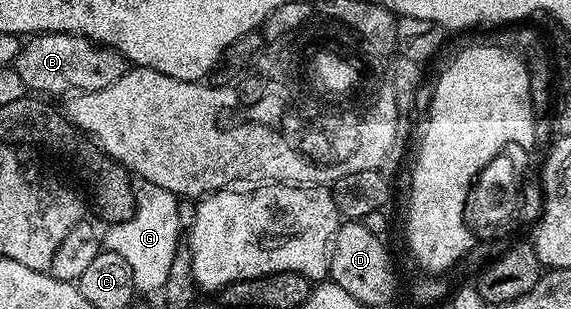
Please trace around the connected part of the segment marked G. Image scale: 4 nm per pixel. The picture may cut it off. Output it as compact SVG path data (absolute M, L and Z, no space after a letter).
M139 179L134 186L134 213L119 224L111 224L104 232L105 251L120 254L132 269L132 282L139 293L162 290L168 282L169 270L176 258L180 229L180 200L168 190Z

